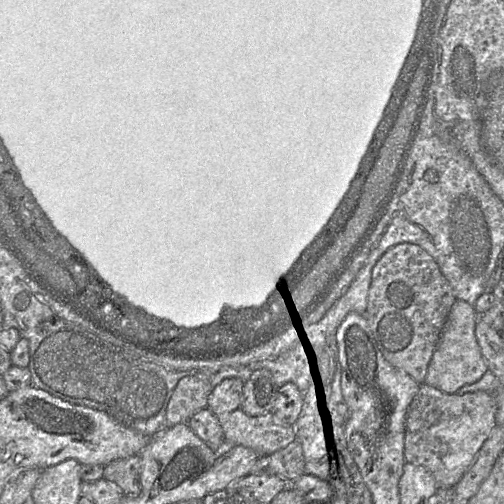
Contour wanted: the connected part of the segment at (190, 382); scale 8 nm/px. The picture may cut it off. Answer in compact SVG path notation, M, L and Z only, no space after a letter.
M206 375L182 378L172 394L166 410L166 428L184 423L200 410L207 408L213 386Z

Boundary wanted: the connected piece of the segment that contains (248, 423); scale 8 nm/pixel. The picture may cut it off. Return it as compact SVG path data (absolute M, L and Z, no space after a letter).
M237 409L219 416L223 440L242 445L257 455L272 454L296 441L292 426L283 426L272 414L256 417Z

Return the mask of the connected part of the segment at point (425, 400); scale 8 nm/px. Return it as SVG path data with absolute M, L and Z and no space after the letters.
M426 383L420 384L406 415L405 461L425 467L439 487L454 489L497 425L496 411L496 399L488 392L447 394Z

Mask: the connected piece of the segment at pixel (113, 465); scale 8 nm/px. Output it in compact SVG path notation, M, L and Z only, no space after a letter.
M134 455L118 459L104 466L103 477L113 484L123 497L135 498L141 493L141 459Z

